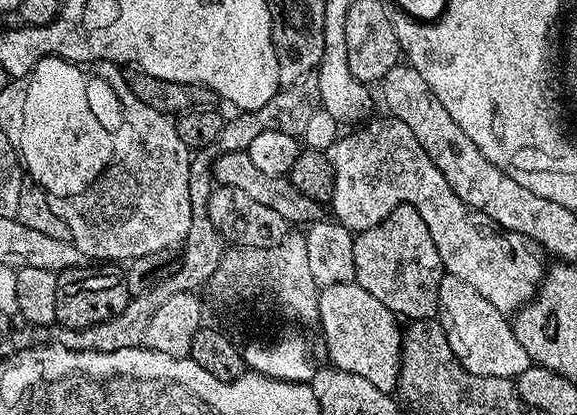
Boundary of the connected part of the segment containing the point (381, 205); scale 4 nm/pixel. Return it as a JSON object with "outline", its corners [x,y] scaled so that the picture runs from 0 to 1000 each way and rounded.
{"outline":[[[640,284],[629,301],[605,313],[610,318],[603,328],[586,333],[565,364],[579,407],[572,508],[581,535],[622,561],[655,542],[690,494],[707,489],[731,513],[775,660],[808,677],[856,745],[893,754],[912,737],[943,680],[946,651],[945,636],[936,636],[934,619],[922,607],[924,588],[894,557],[875,557],[847,518],[809,499],[794,465],[780,455],[780,436],[766,427],[759,398],[745,388],[738,359],[724,349],[724,330],[697,292],[652,284]]]}

